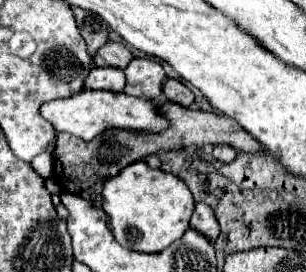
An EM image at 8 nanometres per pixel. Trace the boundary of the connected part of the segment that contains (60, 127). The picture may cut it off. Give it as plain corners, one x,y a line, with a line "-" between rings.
83,88
83,92
75,92
73,96
41,104
41,116
49,124
53,124
53,130
55,130
55,138
49,142
47,152
53,152
57,136
61,132
69,132
81,140
93,140
105,128
129,128
129,130
141,130
141,132
161,132
167,128
167,120
157,112
157,104
153,100
133,98
123,92
119,94
119,92
87,90
87,88

